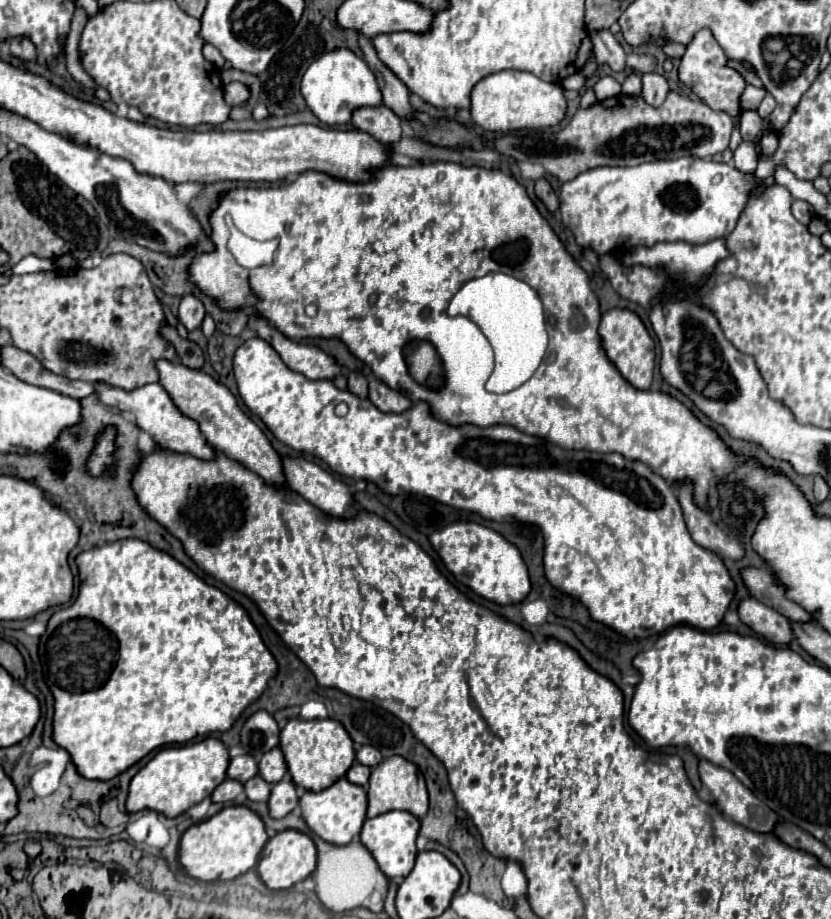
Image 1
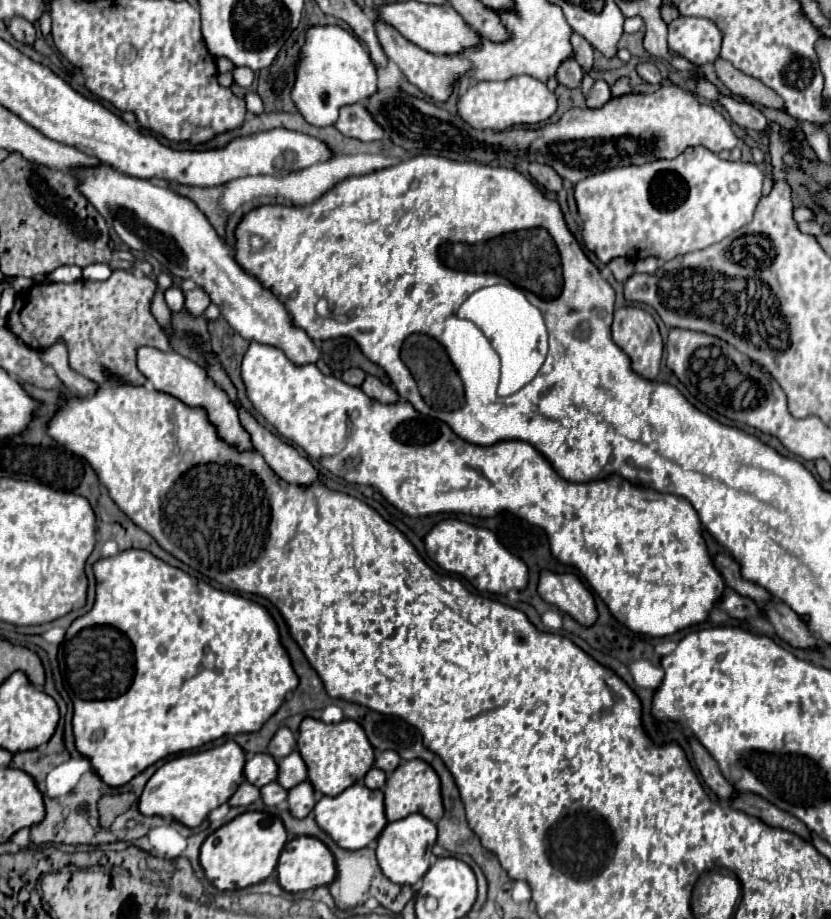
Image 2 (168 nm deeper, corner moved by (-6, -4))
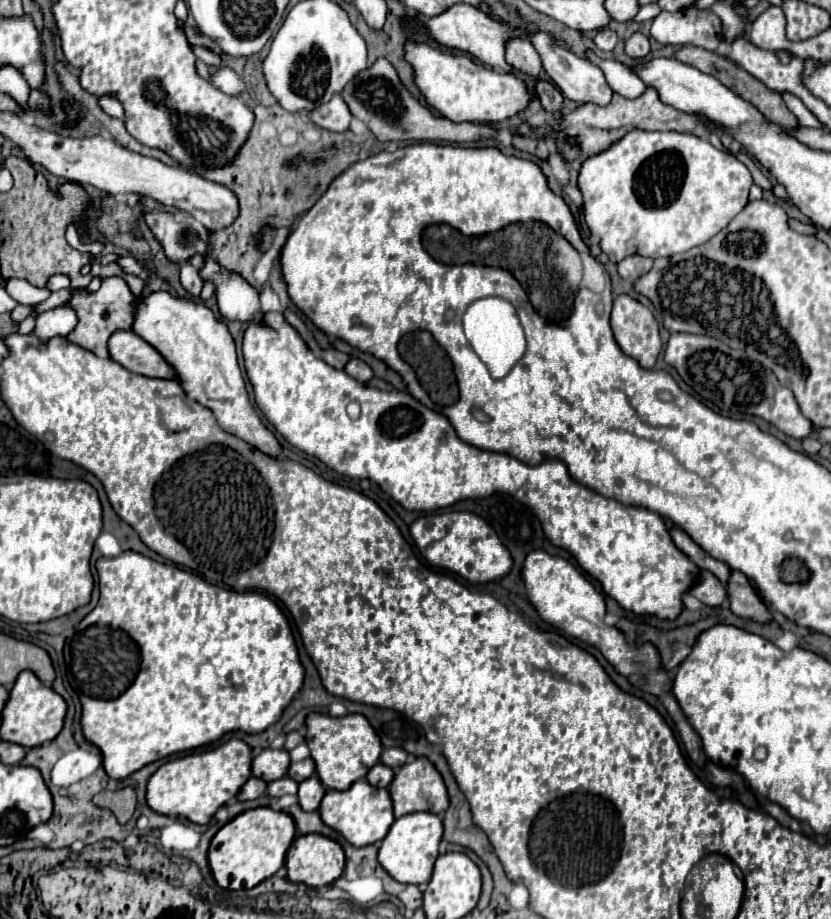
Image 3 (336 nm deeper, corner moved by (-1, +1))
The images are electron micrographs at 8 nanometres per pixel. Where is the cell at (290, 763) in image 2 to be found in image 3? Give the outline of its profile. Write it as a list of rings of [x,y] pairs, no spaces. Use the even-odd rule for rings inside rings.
[[[307,757],[307,759],[303,759],[303,761],[291,763],[291,765],[289,765],[289,771],[287,771],[287,777],[289,777],[289,779],[295,779],[295,781],[299,783],[299,781],[311,777],[313,773],[315,773],[315,763],[313,763],[311,757]]]

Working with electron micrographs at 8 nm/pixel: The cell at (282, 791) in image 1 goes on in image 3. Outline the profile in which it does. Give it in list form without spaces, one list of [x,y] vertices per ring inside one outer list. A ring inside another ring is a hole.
[[[311,775],[309,779],[299,783],[297,797],[299,797],[299,805],[303,811],[317,811],[323,795],[325,795],[325,787],[317,775]]]

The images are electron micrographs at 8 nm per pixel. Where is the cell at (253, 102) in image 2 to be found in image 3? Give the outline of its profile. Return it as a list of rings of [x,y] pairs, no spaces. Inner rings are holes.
[[[219,67],[219,69],[213,73],[211,83],[213,83],[217,89],[221,89],[223,93],[235,95],[235,97],[239,97],[239,95],[245,91],[243,79],[241,79],[233,69],[229,69],[229,67]]]

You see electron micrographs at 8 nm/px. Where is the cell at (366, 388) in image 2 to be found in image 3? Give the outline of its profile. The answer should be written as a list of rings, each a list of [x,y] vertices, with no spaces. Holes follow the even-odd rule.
[[[351,359],[351,361],[347,363],[345,371],[347,371],[353,379],[357,379],[357,381],[361,381],[361,383],[367,383],[367,381],[371,381],[371,379],[375,377],[373,371],[371,371],[371,367],[369,367],[367,363],[363,363],[361,359]]]

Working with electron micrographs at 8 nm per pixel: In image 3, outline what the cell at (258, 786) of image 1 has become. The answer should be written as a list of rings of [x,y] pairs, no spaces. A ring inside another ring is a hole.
[[[289,777],[271,781],[267,785],[267,795],[271,795],[271,797],[281,797],[281,795],[287,795],[287,793],[291,793],[291,795],[297,793],[297,783],[293,779],[289,779]]]

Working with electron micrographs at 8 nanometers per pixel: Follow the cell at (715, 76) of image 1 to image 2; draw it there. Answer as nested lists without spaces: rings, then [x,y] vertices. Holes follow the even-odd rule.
[[[680,16],[668,24],[668,48],[692,64],[706,64],[718,58],[722,32],[712,20]]]

